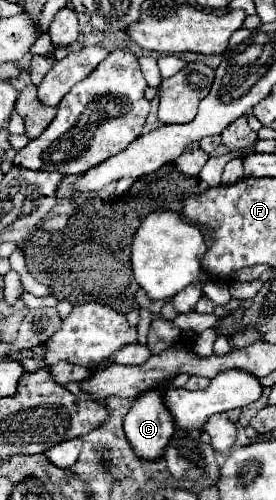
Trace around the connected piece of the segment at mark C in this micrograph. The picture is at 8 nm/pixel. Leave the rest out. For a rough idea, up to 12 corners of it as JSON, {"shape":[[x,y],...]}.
{"shape":[[164,391],[138,395],[124,433],[144,459],[158,459],[174,435]]}

